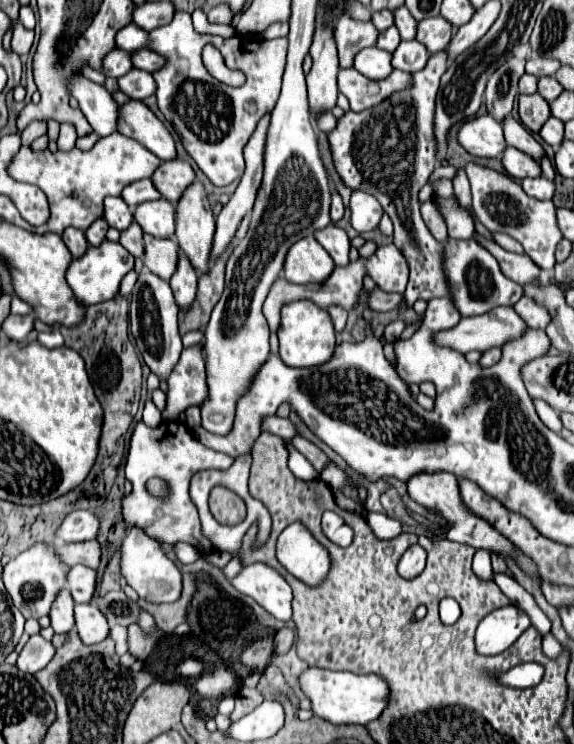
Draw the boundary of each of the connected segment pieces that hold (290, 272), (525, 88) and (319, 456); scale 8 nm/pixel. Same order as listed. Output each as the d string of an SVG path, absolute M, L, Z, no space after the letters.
M314 236L298 240L288 250L284 264L284 276L288 282L294 284L324 282L332 270L334 262L330 260L330 256L326 256L326 252L322 252L322 246L314 240Z
M524 74L520 78L520 94L534 94L538 90L538 78L532 74Z
M296 436L294 440L292 440L292 446L300 452L300 454L304 454L310 462L312 462L312 466L320 472L322 468L324 468L324 464L328 462L328 456L318 448L318 446L314 446L312 442L308 442L306 438L300 438L300 436Z

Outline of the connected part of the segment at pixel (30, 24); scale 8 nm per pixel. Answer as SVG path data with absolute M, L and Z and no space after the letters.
M22 6L22 8L20 8L20 16L18 16L18 20L22 22L22 26L24 26L24 28L34 30L36 18L34 18L34 12L32 12L32 8L30 8L30 6Z

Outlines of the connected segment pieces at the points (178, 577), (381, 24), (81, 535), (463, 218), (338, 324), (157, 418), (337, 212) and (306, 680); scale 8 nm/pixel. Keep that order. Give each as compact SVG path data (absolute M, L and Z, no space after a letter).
M142 528L130 530L122 544L122 576L138 592L140 598L148 602L176 602L182 594L182 574L178 566L162 552L160 544L150 540Z
M380 10L380 12L374 12L374 14L372 14L372 24L374 24L380 32L384 32L386 28L394 26L394 14L392 14L390 10Z
M76 510L66 516L58 528L60 542L84 542L96 538L100 532L100 518L90 510Z
M438 198L440 206L442 206L442 212L444 212L444 218L446 218L446 224L448 224L448 236L454 238L454 240L466 240L466 238L472 238L476 228L474 228L474 222L470 218L470 214L460 208L458 200L452 198L452 200L444 200L444 198Z
M330 306L328 314L332 318L332 324L334 324L336 332L342 332L346 328L346 316L348 316L348 312L344 308L340 308L340 306Z
M147 400L142 413L143 422L151 428L155 428L161 424L162 417L160 411L154 405L152 400Z
M332 188L332 206L330 206L330 218L332 218L332 222L338 222L342 216L344 216L344 204L342 204L342 198L340 198L338 190L334 190L334 188Z
M308 668L300 676L300 688L312 700L314 714L332 724L368 724L384 712L386 704L390 704L390 688L378 674L358 676L352 672Z

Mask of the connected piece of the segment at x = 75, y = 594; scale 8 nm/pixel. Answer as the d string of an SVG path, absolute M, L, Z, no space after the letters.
M72 566L68 570L68 588L76 604L86 604L96 592L96 570L86 566Z

